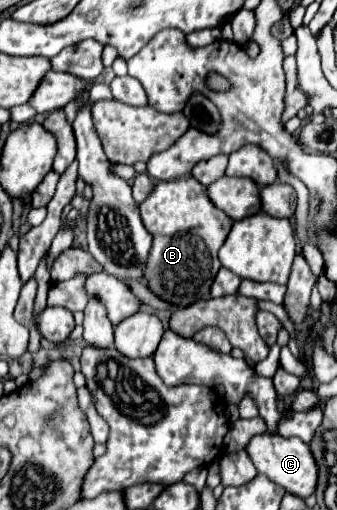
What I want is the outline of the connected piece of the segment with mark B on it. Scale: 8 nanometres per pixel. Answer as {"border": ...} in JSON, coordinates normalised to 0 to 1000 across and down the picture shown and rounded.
{"border":[[[573,345],[472,357],[442,388],[412,400],[412,416],[436,455],[454,463],[424,541],[436,565],[513,604],[549,604],[585,588],[620,584],[626,557],[656,525],[644,494],[691,435],[614,392],[608,365]]]}

